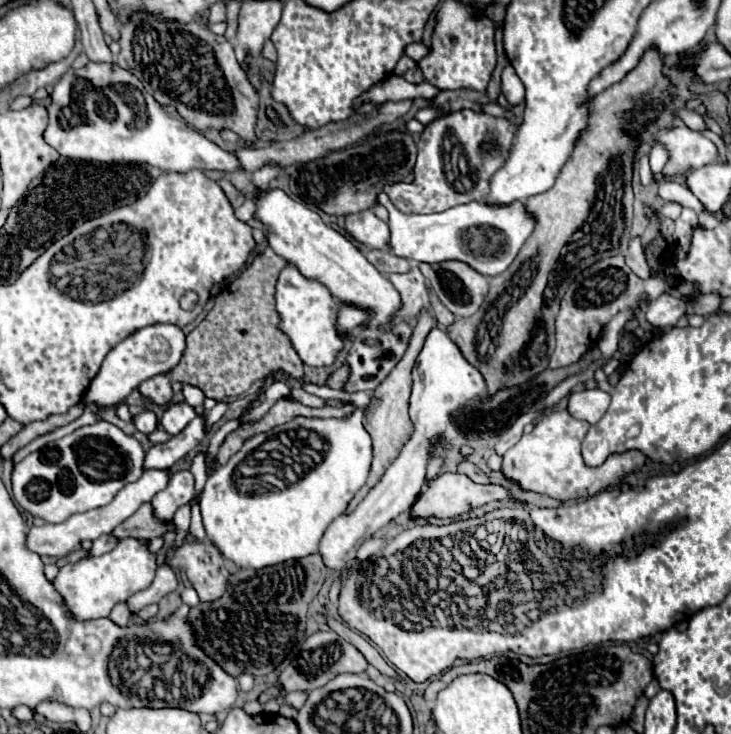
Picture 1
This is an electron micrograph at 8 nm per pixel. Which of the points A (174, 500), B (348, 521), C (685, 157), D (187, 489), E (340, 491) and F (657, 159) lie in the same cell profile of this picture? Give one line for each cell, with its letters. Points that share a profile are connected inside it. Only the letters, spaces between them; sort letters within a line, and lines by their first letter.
A D
B
C
E
F

